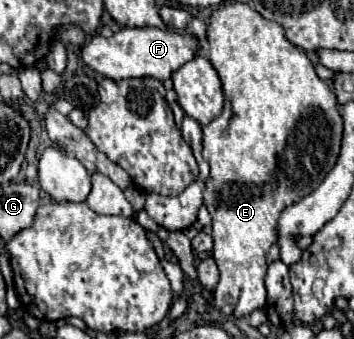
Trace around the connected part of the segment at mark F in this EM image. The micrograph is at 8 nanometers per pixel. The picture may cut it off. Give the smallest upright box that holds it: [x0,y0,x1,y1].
[82,27,200,81]

